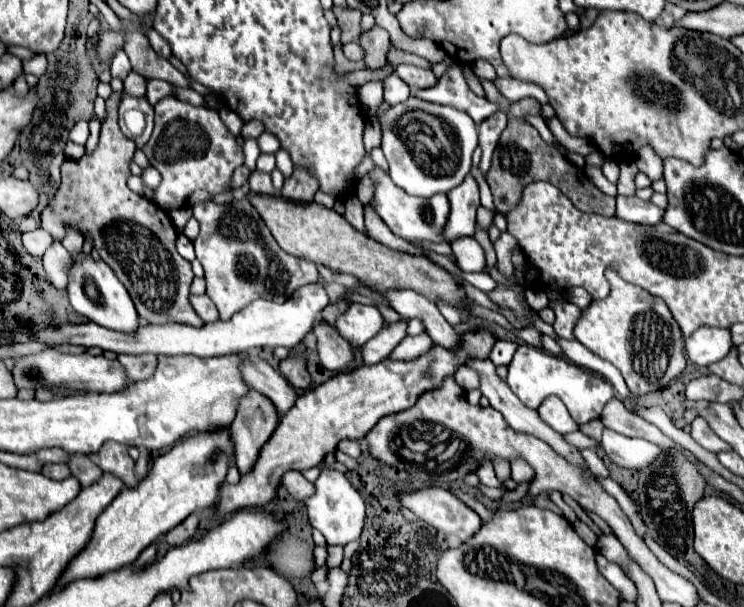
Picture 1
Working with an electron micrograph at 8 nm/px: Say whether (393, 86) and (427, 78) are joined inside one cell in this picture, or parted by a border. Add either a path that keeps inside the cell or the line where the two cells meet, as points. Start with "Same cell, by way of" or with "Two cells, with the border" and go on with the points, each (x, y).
Two cells, with the border (394, 72), (404, 82), (406, 82), (406, 84), (408, 84), (412, 92)

